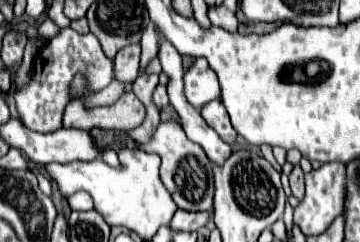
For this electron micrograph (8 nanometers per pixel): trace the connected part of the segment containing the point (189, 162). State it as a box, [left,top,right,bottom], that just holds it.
[139,120,213,210]

